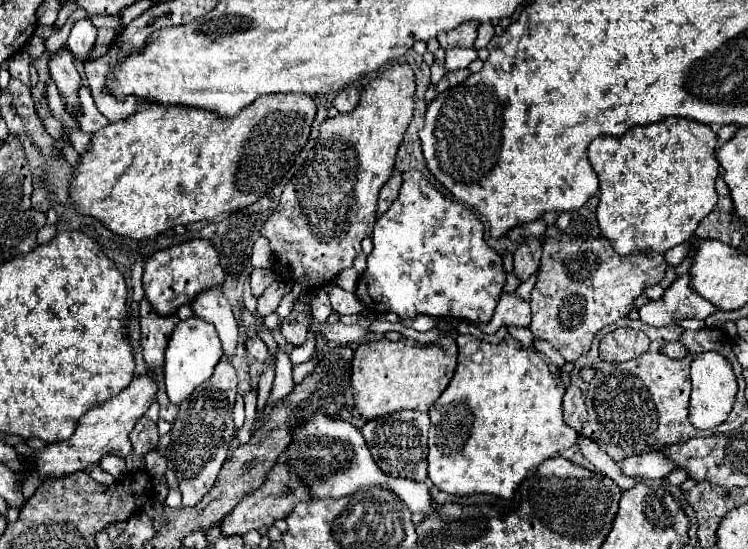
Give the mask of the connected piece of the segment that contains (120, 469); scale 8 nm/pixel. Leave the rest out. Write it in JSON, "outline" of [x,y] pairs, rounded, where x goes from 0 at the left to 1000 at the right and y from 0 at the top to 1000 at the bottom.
{"outline":[[[143,829],[143,832],[138,832],[135,843],[132,843],[132,851],[135,851],[138,858],[148,862],[154,872],[159,872],[159,869],[164,869],[164,865],[170,862],[170,854],[167,854],[167,836],[164,836],[164,832],[156,832],[156,829]]]}

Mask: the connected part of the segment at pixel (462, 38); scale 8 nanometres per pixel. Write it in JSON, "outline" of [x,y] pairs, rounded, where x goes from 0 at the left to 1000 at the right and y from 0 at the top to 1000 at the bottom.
{"outline":[[[622,38],[619,46],[614,46],[598,60],[587,60],[584,71],[592,89],[632,86],[632,78],[638,71],[638,49],[640,49],[640,38]]]}

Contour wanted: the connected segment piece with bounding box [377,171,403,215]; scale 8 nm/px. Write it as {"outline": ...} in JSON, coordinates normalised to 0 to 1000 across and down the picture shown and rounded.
{"outline":[[[528,311],[523,322],[520,322],[520,330],[512,337],[512,344],[509,344],[509,352],[507,352],[507,370],[504,370],[504,392],[512,392],[520,377],[523,377],[523,370],[531,362],[531,355],[533,355],[533,344],[536,344],[536,315],[533,311]]]}

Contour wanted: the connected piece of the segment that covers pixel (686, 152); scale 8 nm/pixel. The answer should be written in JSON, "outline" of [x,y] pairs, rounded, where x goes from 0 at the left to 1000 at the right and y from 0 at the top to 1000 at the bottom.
{"outline":[[[892,213],[870,228],[844,231],[830,250],[803,246],[787,264],[787,293],[801,319],[801,373],[798,403],[803,424],[820,439],[820,454],[828,464],[841,464],[852,457],[881,457],[889,461],[908,443],[926,432],[934,403],[948,392],[959,373],[956,326],[961,297],[956,290],[959,242],[951,228]]]}

